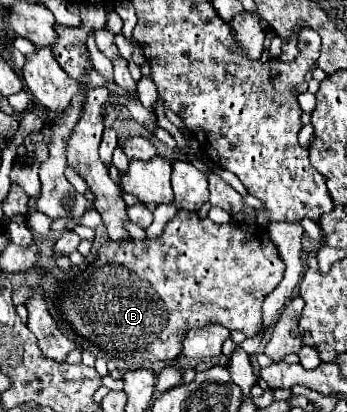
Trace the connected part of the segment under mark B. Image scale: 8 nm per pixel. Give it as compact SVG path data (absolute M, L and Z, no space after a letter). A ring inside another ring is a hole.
M177 210L175 218L167 222L163 234L155 240L105 242L85 272L81 270L75 278L61 284L53 314L61 326L69 326L107 356L121 358L127 364L171 362L181 354L183 338L191 328L219 324L231 332L239 330L245 336L255 336L261 328L263 298L275 290L281 278L283 260L271 238L267 238L267 228L247 222L215 224L209 218L201 220L195 212ZM103 314L113 322L113 328L103 328ZM167 318L169 328L161 328L159 322Z

